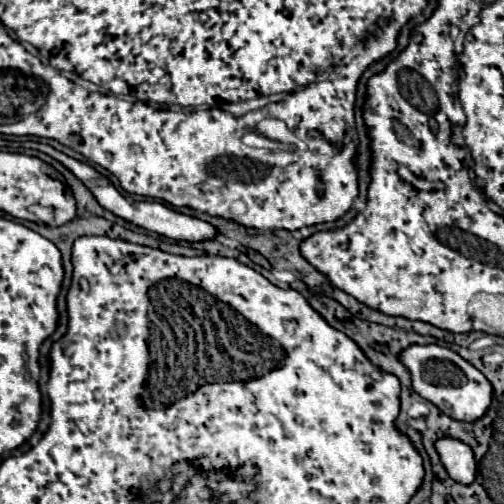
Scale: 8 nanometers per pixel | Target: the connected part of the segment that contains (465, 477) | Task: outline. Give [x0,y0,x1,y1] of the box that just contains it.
[435,438,477,484]

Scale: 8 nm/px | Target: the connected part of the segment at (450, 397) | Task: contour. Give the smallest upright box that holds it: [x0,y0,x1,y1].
[401,346,491,422]

